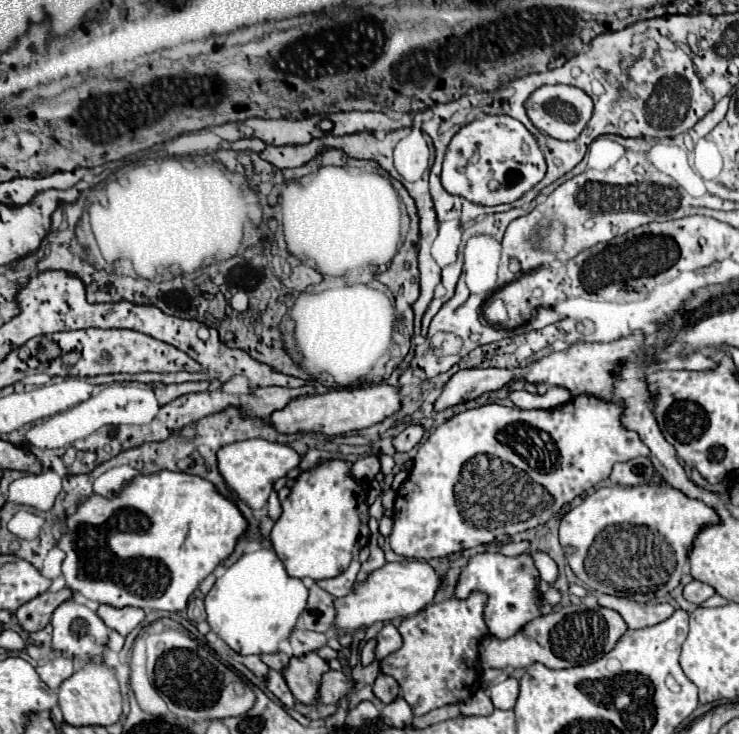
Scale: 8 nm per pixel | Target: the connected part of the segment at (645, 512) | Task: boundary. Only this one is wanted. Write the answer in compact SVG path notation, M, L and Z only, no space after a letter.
M642 484L642 486L610 486L610 488L600 488L596 490L592 496L586 496L578 506L574 506L560 524L560 544L564 548L574 548L572 554L566 554L566 560L572 568L572 572L592 590L592 592L600 592L600 594L612 594L612 596L620 596L620 598L628 598L634 602L650 602L656 598L664 598L668 592L672 592L680 580L682 580L682 564L688 564L688 554L690 554L690 546L694 544L694 538L698 536L700 530L704 530L706 526L716 526L720 522L718 514L714 508L706 506L702 500L690 498L686 494L682 494L680 490L674 490L668 484Z

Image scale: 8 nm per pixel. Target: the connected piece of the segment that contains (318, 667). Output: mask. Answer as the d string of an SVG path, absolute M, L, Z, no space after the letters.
M312 652L302 658L292 658L290 666L282 672L282 676L286 678L288 688L298 702L316 704L318 682L322 682L322 674L326 674L326 670L330 670L330 666L326 666L326 660Z

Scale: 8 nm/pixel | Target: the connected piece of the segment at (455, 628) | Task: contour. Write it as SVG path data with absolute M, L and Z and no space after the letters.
M472 592L466 600L446 600L442 604L432 604L424 608L422 612L408 616L398 626L398 632L402 634L402 648L392 652L390 656L380 661L379 670L391 675L402 688L402 698L410 704L414 716L424 716L436 708L448 706L448 704L460 704L466 702L476 688L476 682L480 682L480 662L478 662L478 640L480 636L488 634L488 626L484 622L484 608L486 608L486 594Z

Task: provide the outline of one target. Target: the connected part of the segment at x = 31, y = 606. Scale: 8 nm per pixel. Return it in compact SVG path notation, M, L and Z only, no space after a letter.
M64 588L60 592L44 592L36 596L34 600L22 604L16 610L16 622L26 630L26 632L38 632L46 624L50 624L52 612L66 600L72 600L72 590Z

